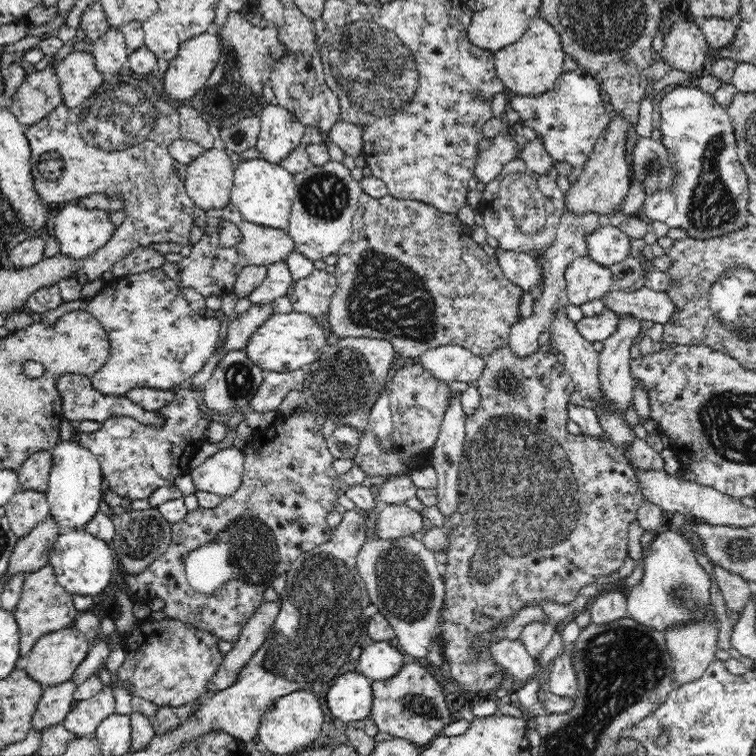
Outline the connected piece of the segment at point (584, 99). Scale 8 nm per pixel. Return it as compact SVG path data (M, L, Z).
M578 67L560 75L549 92L539 96L517 96L512 98L511 107L520 115L519 123L531 127L544 138L546 151L555 162L568 162L576 169L584 168L598 138L608 126L611 116L606 112L602 100L601 86L588 72Z

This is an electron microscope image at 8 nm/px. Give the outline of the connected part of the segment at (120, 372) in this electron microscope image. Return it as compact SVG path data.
M152 269L138 274L131 274L127 277L115 277L114 280L105 282L102 290L91 301L78 299L75 301L64 302L60 304L56 310L44 312L44 314L41 315L41 319L44 324L54 325L58 320L60 320L60 318L62 318L62 316L64 316L64 314L74 311L86 311L88 314L94 316L94 318L104 327L104 330L108 335L108 340L110 341L110 357L102 369L95 372L92 376L89 376L93 387L98 390L98 392L108 396L124 396L134 388L155 388L158 390L169 391L187 385L189 379L195 374L198 374L203 366L205 366L205 364L210 360L210 357L215 353L220 340L218 337L220 336L220 320L211 316L199 315L194 311L194 309L190 307L190 301L186 300L186 297L182 294L182 288L180 288L180 285L172 280L172 278L168 277L166 272L162 269Z

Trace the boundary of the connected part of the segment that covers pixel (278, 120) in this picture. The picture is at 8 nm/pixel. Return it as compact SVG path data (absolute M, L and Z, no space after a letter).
M268 105L260 112L261 132L257 148L267 162L281 163L301 146L306 126L290 110Z

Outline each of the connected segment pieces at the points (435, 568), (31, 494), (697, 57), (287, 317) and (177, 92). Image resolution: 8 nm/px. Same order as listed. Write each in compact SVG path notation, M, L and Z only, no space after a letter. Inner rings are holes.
M371 529L356 560L371 604L388 620L400 643L398 648L414 658L428 656L441 632L439 618L445 604L446 586L443 568L436 562L434 553L414 535L390 539L380 537Z
M18 491L3 506L12 531L24 537L50 515L50 505L45 493L36 491Z
M678 21L666 31L661 60L671 68L701 74L709 66L707 40L696 23Z
M298 312L272 313L250 336L245 346L246 356L262 371L286 373L302 369L306 364L314 363L318 360L322 348L326 346L326 336L322 326L318 325L314 317Z
M202 33L194 38L182 42L176 56L169 61L167 70L162 74L164 93L174 102L189 104L208 81L215 62L220 56L220 47L215 34Z

